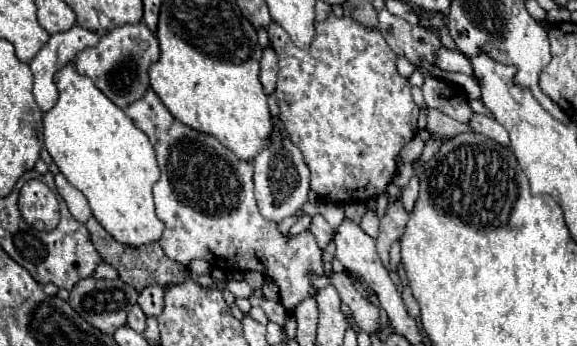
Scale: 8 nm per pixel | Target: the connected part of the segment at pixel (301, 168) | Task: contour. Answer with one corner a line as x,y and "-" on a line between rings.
275,129
271,137
269,149
265,149
261,155
253,161
255,167
255,197
259,203
259,211
265,219
271,221
283,221
285,217
291,217
301,209
301,205
307,201
309,193
309,169
301,157
301,151
289,141
279,137
279,129

